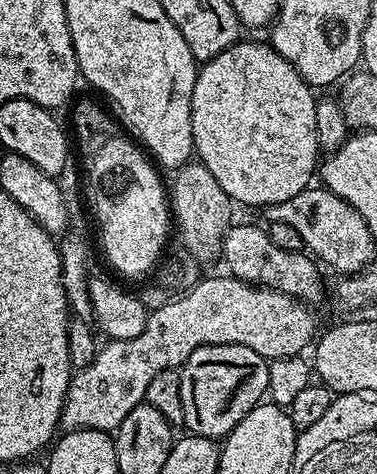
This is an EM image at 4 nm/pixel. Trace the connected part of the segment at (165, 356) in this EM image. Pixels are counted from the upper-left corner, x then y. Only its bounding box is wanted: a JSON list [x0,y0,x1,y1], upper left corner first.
[59,275,317,431]

